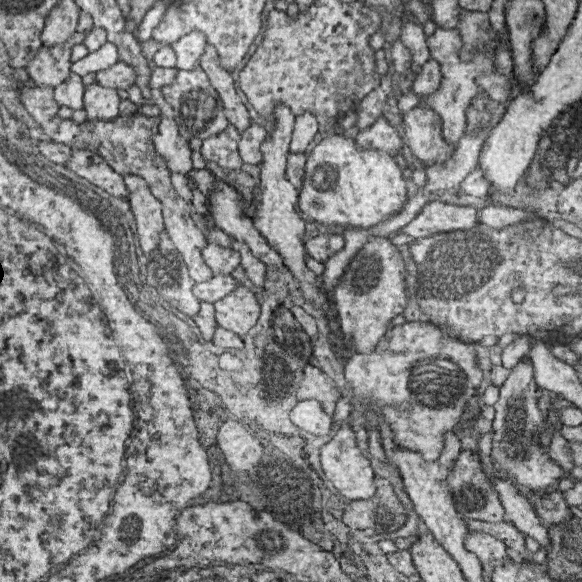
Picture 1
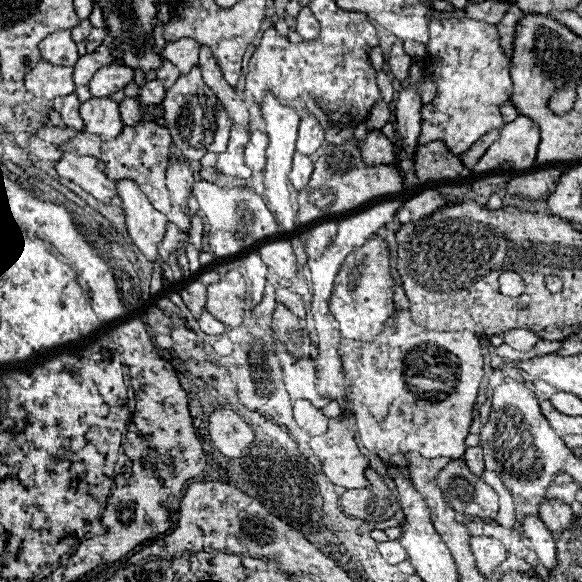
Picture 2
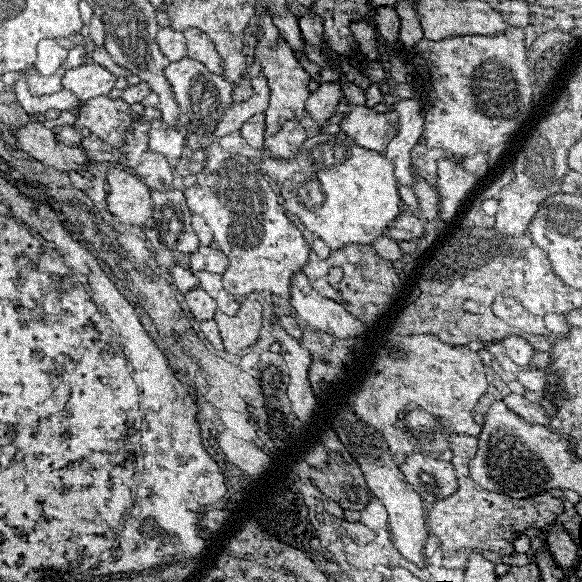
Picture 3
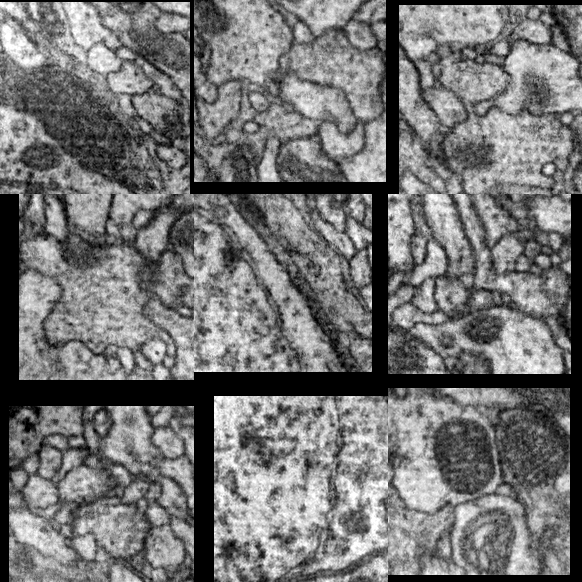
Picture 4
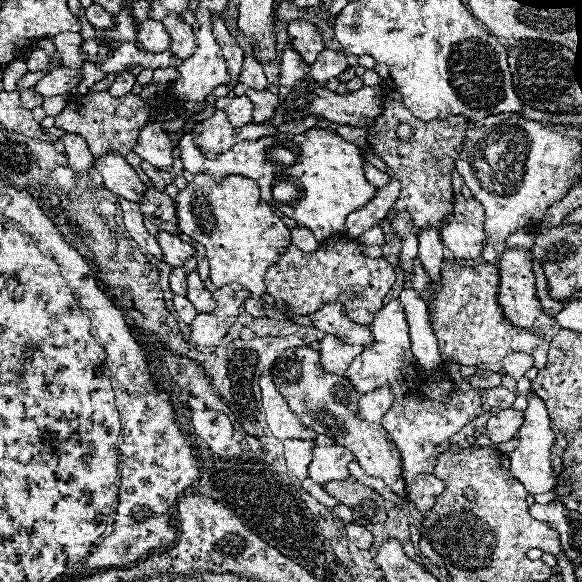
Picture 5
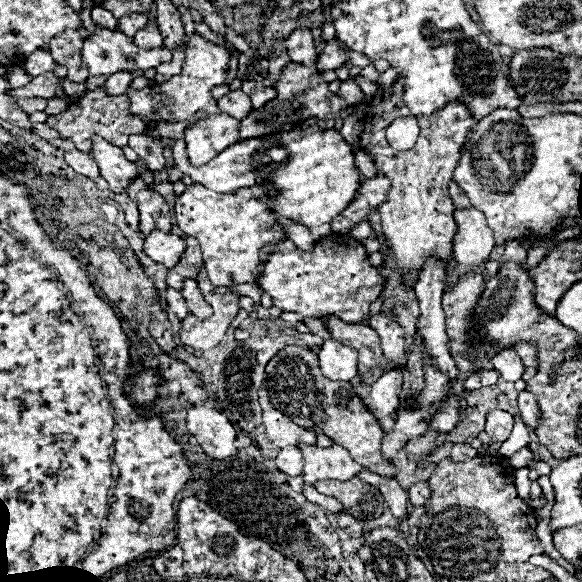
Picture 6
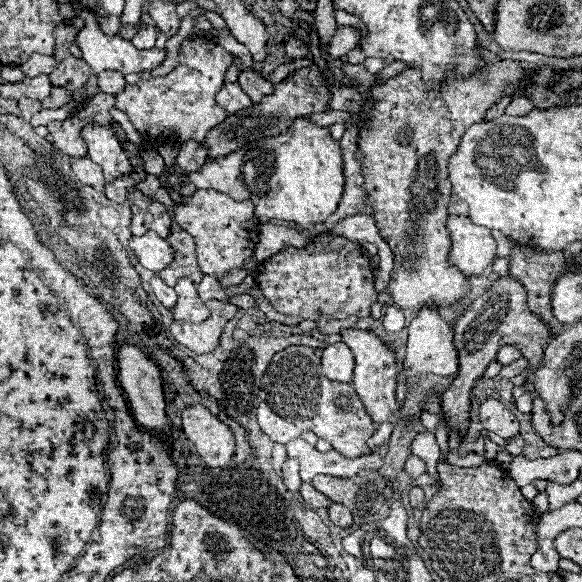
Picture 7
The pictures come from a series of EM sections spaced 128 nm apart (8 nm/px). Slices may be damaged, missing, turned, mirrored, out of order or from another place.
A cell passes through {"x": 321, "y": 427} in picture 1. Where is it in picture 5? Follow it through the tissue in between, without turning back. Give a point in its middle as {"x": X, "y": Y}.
{"x": 299, "y": 453}

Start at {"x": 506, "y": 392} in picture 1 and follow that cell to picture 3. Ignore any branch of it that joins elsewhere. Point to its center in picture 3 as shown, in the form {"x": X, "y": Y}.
{"x": 519, "y": 459}

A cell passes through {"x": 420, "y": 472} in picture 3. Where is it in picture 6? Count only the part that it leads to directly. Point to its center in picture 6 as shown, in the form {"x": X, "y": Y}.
{"x": 420, "y": 494}

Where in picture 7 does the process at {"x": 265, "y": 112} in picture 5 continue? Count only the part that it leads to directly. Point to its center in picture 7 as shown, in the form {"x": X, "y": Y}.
{"x": 256, "y": 87}

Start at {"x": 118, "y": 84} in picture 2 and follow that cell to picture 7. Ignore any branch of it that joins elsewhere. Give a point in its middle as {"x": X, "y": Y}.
{"x": 37, "y": 88}

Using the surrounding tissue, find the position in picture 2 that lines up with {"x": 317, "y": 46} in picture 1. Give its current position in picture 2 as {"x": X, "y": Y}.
{"x": 323, "y": 62}

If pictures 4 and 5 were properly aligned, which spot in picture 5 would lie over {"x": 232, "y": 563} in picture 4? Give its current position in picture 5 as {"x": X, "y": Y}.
{"x": 18, "y": 556}

